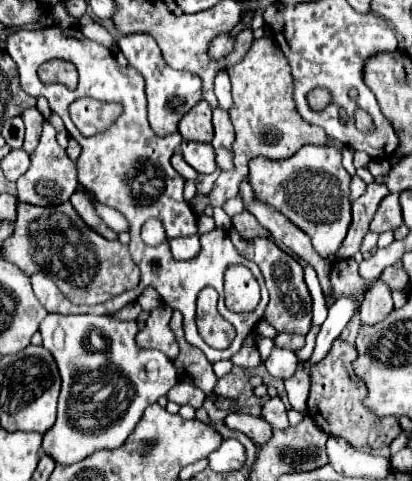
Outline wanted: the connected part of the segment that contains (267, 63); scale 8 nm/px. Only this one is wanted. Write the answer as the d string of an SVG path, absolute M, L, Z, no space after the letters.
M272 37L256 39L248 51L248 55L236 67L232 67L232 71L228 75L232 81L232 97L234 97L234 107L230 109L230 119L232 119L232 125L236 131L236 141L234 141L236 169L222 171L214 185L214 191L208 197L196 195L190 201L190 207L198 213L202 213L206 205L220 207L228 199L238 195L240 179L244 179L244 175L248 175L246 163L252 157L262 155L266 159L288 159L306 143L316 143L316 145L326 143L324 129L310 125L298 113L294 97L292 97L294 77L290 73L288 61L284 59L280 47L276 47L276 41Z

